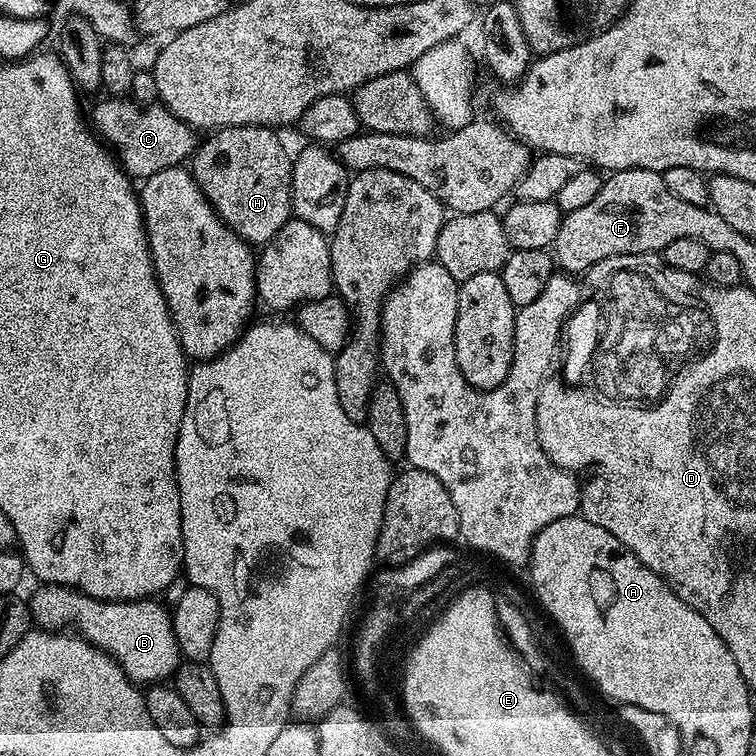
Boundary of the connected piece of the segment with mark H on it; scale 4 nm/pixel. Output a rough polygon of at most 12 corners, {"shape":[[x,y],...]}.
{"shape":[[259,124],[201,139],[212,209],[263,246],[292,211],[292,162]]}

